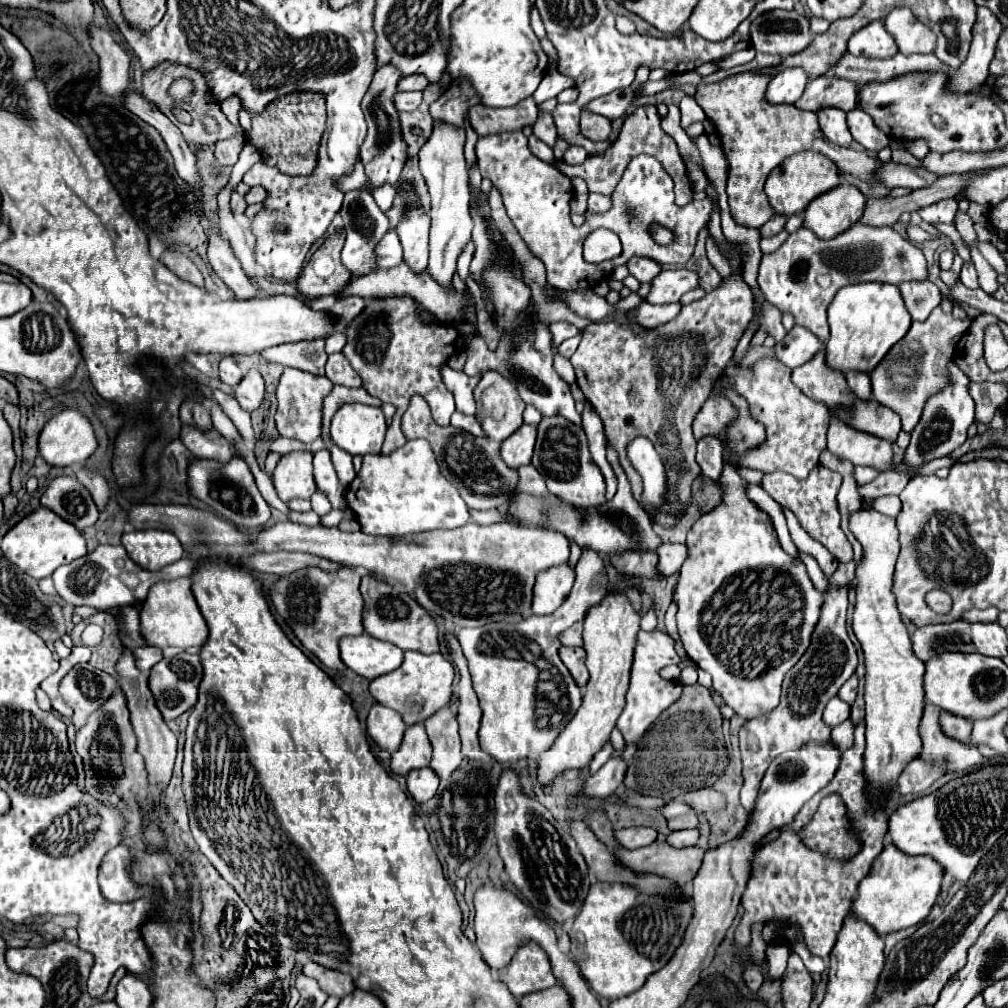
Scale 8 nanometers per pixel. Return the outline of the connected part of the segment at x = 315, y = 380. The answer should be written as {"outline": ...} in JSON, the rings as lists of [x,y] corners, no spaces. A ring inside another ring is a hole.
{"outline":[[[285,368],[281,382],[277,386],[277,414],[275,424],[279,436],[287,436],[299,440],[303,444],[311,444],[321,436],[321,404],[323,398],[331,392],[333,382],[327,376],[313,376],[309,372],[301,372],[295,368]]]}

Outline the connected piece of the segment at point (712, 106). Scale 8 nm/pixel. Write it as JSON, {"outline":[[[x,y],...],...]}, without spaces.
{"outline":[[[743,72],[729,76],[717,84],[699,86],[695,100],[703,108],[705,116],[713,122],[715,132],[721,140],[721,150],[729,164],[729,180],[727,180],[727,194],[729,194],[729,206],[731,216],[737,224],[747,228],[761,228],[775,212],[767,200],[767,194],[763,190],[765,180],[773,168],[777,168],[787,156],[813,150],[829,156],[839,170],[849,172],[865,182],[877,184],[873,180],[873,168],[881,164],[877,156],[871,156],[869,152],[855,152],[851,148],[835,146],[825,138],[825,134],[819,128],[817,114],[799,110],[795,106],[773,106],[769,104],[765,96],[765,88],[769,84],[771,76],[763,76],[757,72]]]}

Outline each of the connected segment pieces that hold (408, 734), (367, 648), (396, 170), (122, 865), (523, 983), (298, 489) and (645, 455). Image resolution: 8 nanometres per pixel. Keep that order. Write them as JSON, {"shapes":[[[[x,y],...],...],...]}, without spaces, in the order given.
{"shapes":[[[[413,724],[405,730],[405,738],[397,752],[391,754],[391,772],[399,776],[407,776],[413,768],[429,766],[431,762],[431,742],[427,738],[423,724]]],[[[369,634],[345,636],[341,640],[339,648],[341,648],[341,660],[345,662],[345,666],[369,680],[399,668],[403,662],[401,648],[397,648],[389,642],[377,640]]],[[[383,66],[375,72],[371,86],[367,90],[367,94],[363,96],[361,108],[369,126],[367,138],[361,146],[361,162],[367,170],[369,182],[373,186],[381,186],[381,184],[393,184],[399,180],[399,174],[403,170],[403,164],[407,160],[407,146],[401,138],[401,130],[399,130],[399,112],[393,106],[393,94],[397,92],[397,82],[401,80],[397,68],[393,66]]],[[[119,844],[109,850],[99,866],[99,886],[101,894],[109,902],[133,902],[147,894],[147,888],[141,888],[133,882],[129,874],[129,862],[133,860],[127,846]]],[[[539,944],[521,946],[511,962],[501,968],[501,972],[497,970],[497,978],[507,984],[515,998],[523,998],[531,992],[539,992],[555,984],[549,958]]],[[[295,450],[285,454],[273,476],[275,490],[283,502],[289,502],[293,498],[305,498],[309,500],[311,494],[317,490],[313,480],[313,452],[309,450]]],[[[635,438],[629,448],[627,454],[635,466],[635,470],[641,474],[643,478],[643,498],[655,506],[659,506],[663,502],[665,496],[665,484],[667,484],[667,474],[665,474],[665,466],[659,458],[659,454],[655,452],[653,444],[649,440]]]]}

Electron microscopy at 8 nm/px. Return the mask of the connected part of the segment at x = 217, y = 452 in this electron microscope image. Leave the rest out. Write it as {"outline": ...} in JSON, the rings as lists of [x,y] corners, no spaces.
{"outline":[[[187,424],[181,426],[181,442],[191,450],[195,458],[209,458],[219,462],[229,462],[233,456],[231,444],[215,430],[201,432],[199,428],[189,428]]]}

